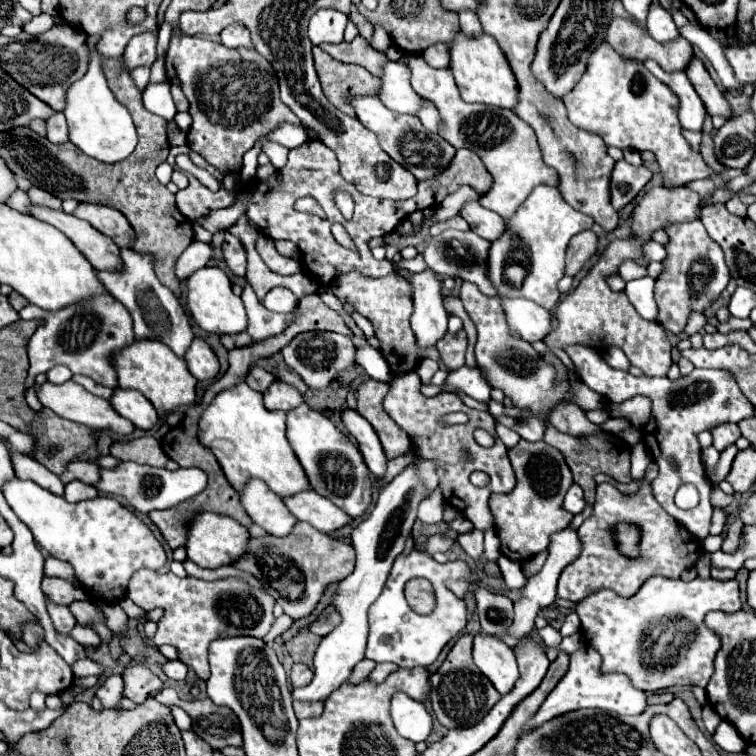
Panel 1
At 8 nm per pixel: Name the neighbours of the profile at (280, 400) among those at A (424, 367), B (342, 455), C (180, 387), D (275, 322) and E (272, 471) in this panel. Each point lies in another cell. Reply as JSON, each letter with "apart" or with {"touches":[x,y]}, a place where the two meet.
{"A":"apart","B":{"touches":[296,406]},"C":"apart","D":"apart","E":{"touches":[271,409]}}

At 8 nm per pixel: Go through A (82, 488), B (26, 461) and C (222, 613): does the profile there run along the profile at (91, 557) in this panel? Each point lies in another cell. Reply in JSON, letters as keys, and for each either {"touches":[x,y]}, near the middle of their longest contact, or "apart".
{"A":{"touches":[79,500]},"B":{"touches":[39,486]},"C":{"touches":[135,573]}}

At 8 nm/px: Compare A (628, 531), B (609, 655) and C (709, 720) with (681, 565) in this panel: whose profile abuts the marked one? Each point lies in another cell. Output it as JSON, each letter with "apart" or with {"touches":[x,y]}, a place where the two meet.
{"A":{"touches":[617,543]},"B":{"touches":[630,596]},"C":"apart"}

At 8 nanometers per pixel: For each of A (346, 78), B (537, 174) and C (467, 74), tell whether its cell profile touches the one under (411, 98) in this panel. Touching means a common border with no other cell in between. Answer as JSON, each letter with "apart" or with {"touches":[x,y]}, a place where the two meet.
{"A":{"touches":[381,86]},"B":{"touches":[414,88]},"C":"apart"}

